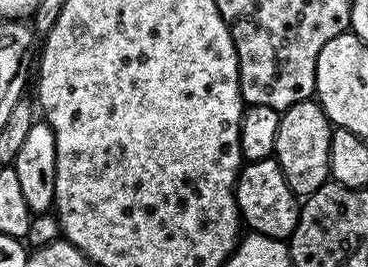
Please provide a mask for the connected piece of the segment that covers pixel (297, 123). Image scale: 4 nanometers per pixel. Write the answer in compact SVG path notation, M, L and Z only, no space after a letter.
M311 99L292 103L292 107L281 110L280 127L276 127L276 147L274 160L278 162L280 171L284 171L284 179L290 190L299 198L305 199L320 186L331 180L330 176L330 144L334 129L328 115Z

